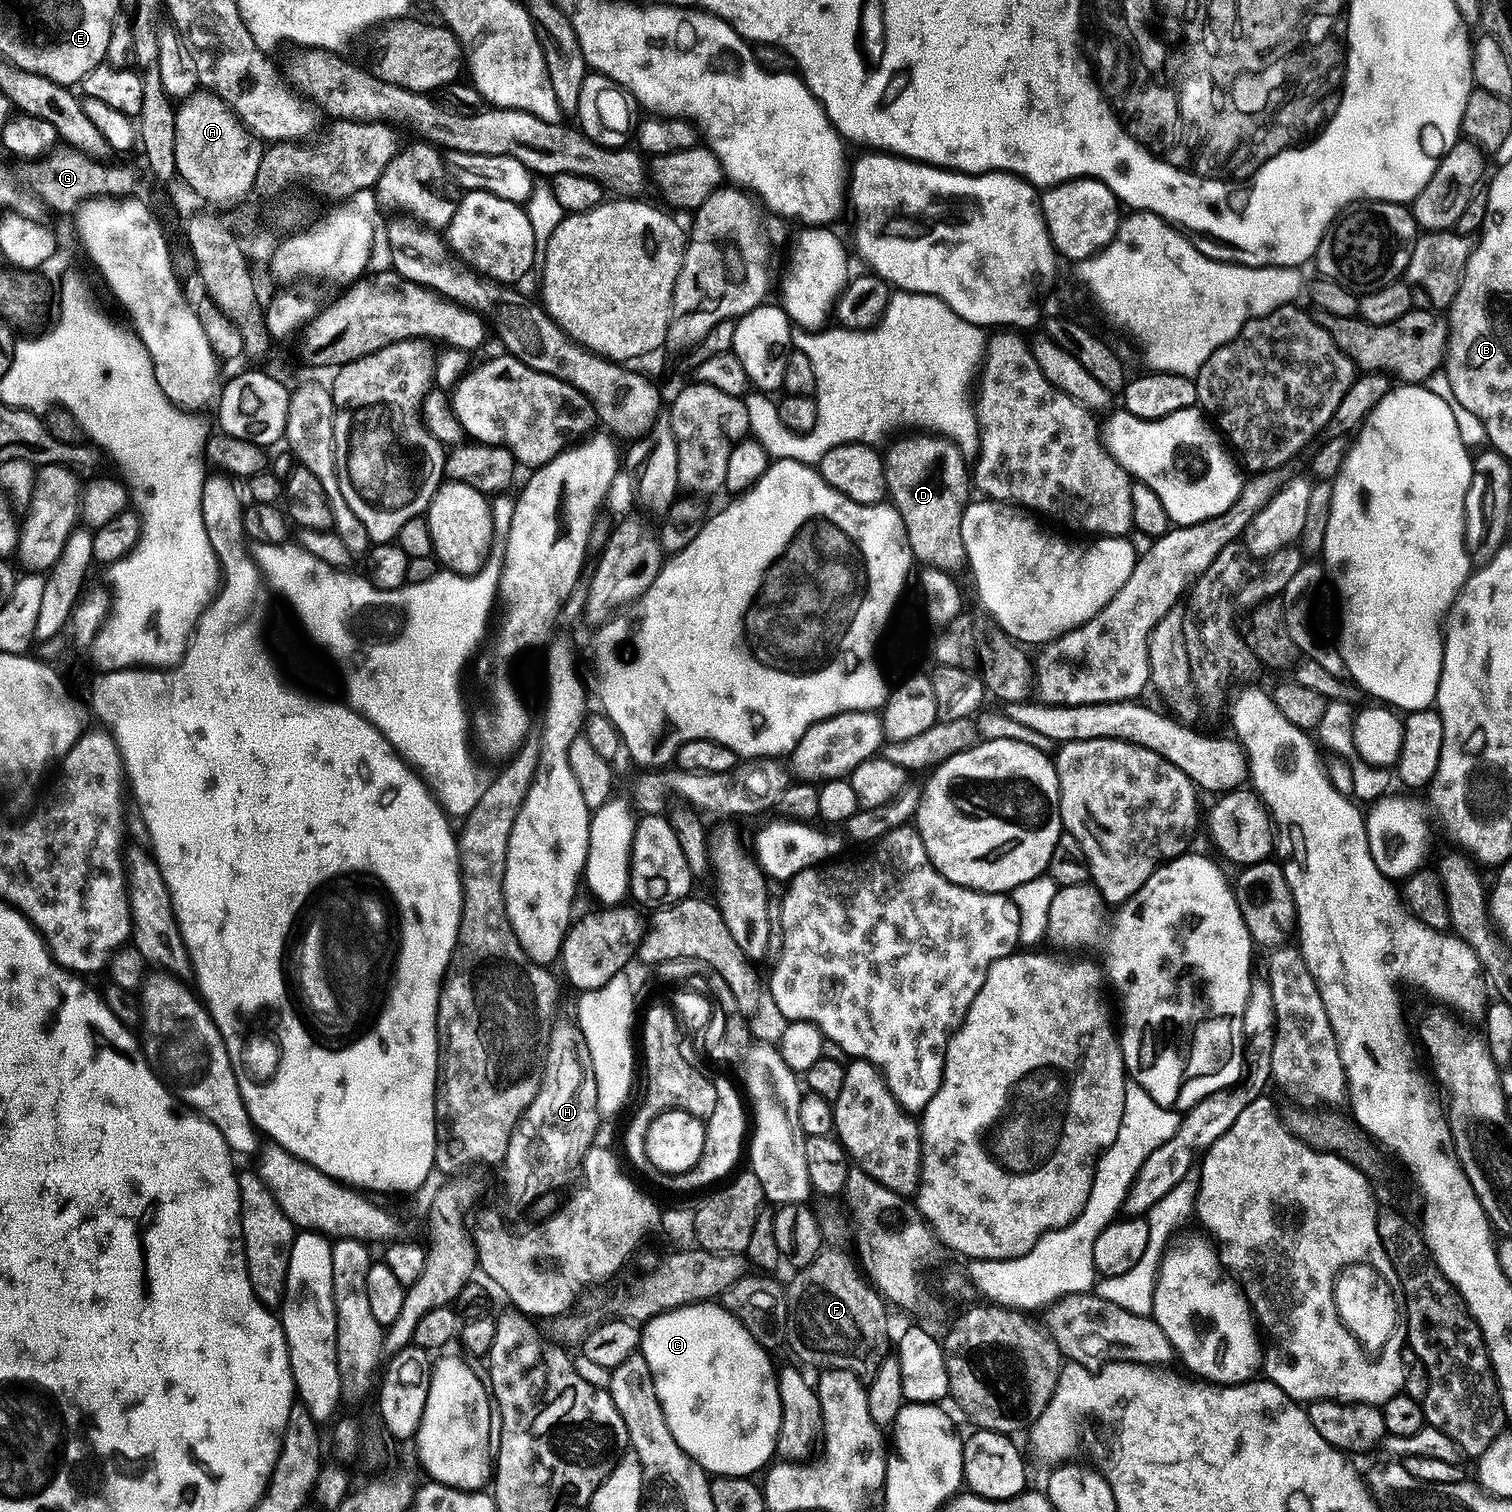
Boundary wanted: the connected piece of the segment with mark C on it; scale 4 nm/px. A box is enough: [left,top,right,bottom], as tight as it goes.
[638,1303,780,1477]

